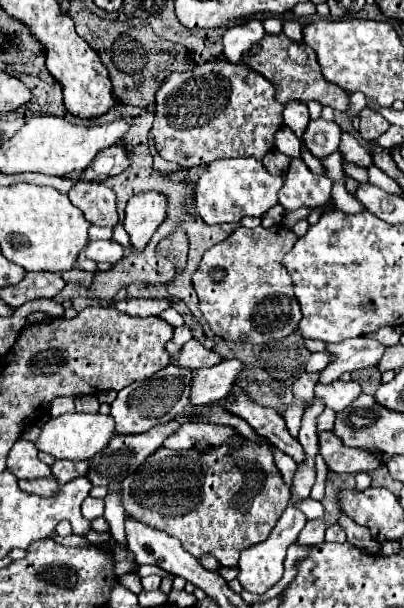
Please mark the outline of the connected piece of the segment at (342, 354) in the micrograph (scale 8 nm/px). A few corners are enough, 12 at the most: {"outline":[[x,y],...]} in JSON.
{"outline":[[371,338],[327,344],[337,360],[321,372],[331,384],[343,372],[377,366],[385,344]]}

